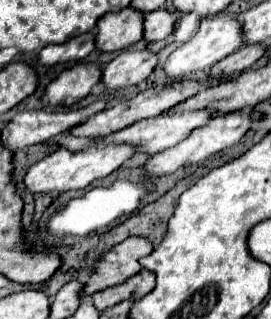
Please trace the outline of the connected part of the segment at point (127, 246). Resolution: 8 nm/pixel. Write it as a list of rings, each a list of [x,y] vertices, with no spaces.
[[[130,236],[124,242],[116,244],[110,248],[98,262],[96,262],[96,272],[90,276],[84,288],[86,294],[94,294],[102,288],[122,284],[130,276],[136,276],[136,272],[142,270],[140,258],[148,256],[154,250],[152,242],[144,236]]]

